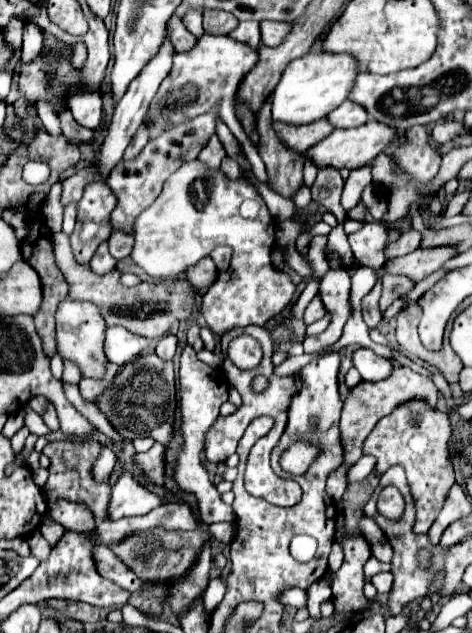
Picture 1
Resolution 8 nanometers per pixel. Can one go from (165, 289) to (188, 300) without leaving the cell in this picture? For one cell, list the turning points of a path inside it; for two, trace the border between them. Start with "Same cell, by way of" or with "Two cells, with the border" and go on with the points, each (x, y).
Same cell, by way of (177, 290)

